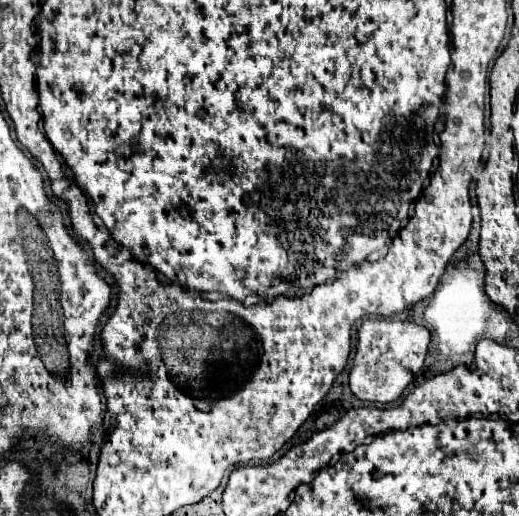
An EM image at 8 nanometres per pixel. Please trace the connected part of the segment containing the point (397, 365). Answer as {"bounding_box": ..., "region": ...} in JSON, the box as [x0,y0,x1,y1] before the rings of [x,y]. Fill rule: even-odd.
{"bounding_box":[350,318,432,402],"region":[[[368,318],[358,330],[358,350],[350,372],[352,392],[366,402],[394,402],[424,366],[432,332],[414,322]]]}

